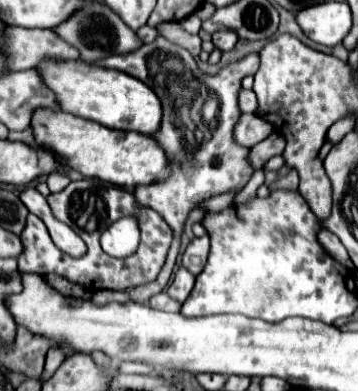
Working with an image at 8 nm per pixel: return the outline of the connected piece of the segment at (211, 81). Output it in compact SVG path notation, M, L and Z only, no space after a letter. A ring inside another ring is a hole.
M161 33L157 39L149 45L141 45L139 49L125 53L125 55L111 55L107 59L99 59L97 65L107 67L107 69L117 69L123 71L131 77L141 79L145 85L149 85L161 103L165 105L165 121L161 123L163 129L161 133L153 135L157 141L161 141L161 147L173 155L173 163L177 163L177 171L173 171L173 179L167 179L165 183L155 183L153 187L137 187L135 189L135 199L139 199L141 205L155 209L157 213L163 215L163 219L169 223L169 227L175 231L175 241L173 247L169 249L167 261L155 281L149 285L139 285L133 287L133 301L145 301L155 293L161 293L175 267L175 259L179 253L179 235L183 231L183 223L187 219L187 213L197 207L197 203L211 199L221 193L229 191L241 191L247 181L253 175L253 165L249 163L249 149L241 147L235 141L233 129L241 117L239 109L239 91L241 91L241 79L247 75L255 75L259 69L259 53L249 53L247 57L229 63L221 67L215 75L207 75L205 71L199 69L197 61L191 57L191 53L185 47L179 47L171 41L167 41ZM179 57L179 61L175 61ZM195 81L201 85L201 93L205 91L209 97L215 95L219 101L219 111L217 111L217 123L209 125L203 121L197 121L199 117L199 101L195 97Z

